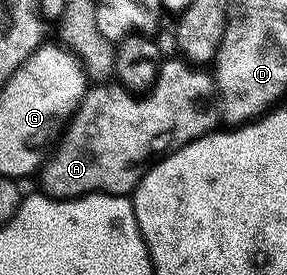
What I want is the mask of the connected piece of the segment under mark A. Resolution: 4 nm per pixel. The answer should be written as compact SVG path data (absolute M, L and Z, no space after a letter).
M177 60L178 62L163 61L160 66L158 75L158 83L153 86L145 96L131 94L129 90L125 90L123 86L117 84L94 84L86 91L86 99L80 104L80 108L74 113L74 117L70 119L60 141L57 143L56 149L47 158L45 166L40 171L40 179L42 178L41 193L47 198L84 198L87 194L116 194L119 196L133 195L138 185L142 182L142 177L146 171L154 165L155 162L161 162L168 154L174 154L177 150L182 150L186 146L191 146L196 140L200 140L206 134L211 133L215 129L214 125L219 125L220 110L216 105L216 78L213 73L207 72L205 69L190 65L185 60Z

